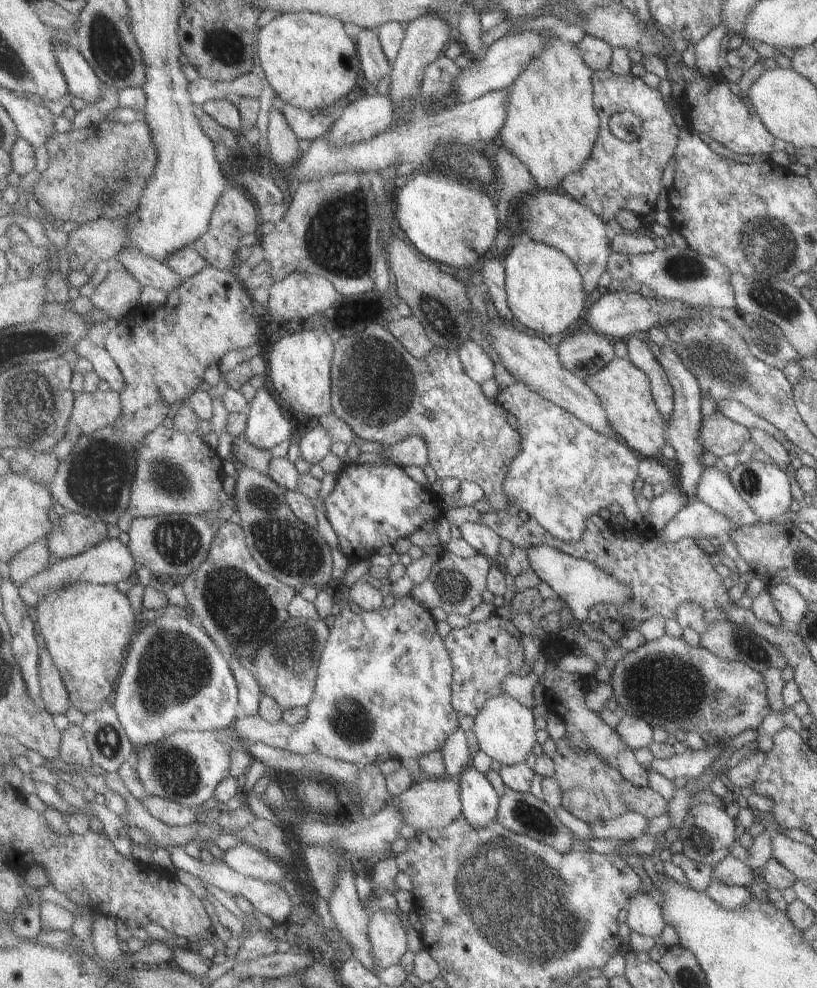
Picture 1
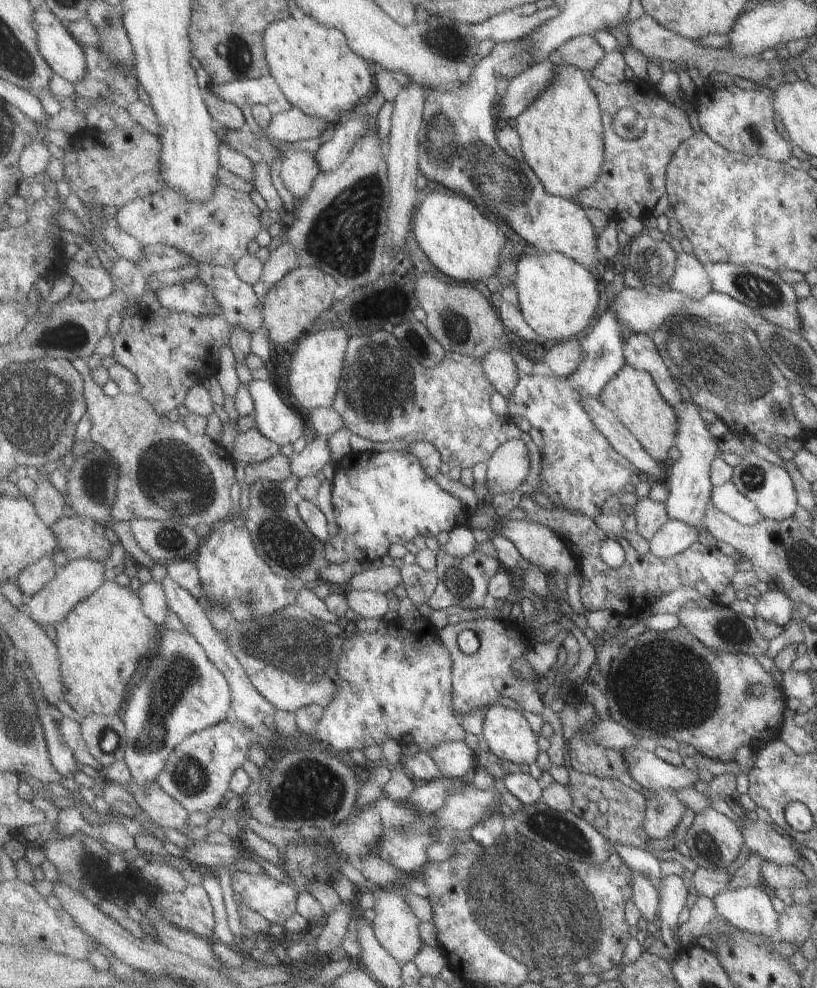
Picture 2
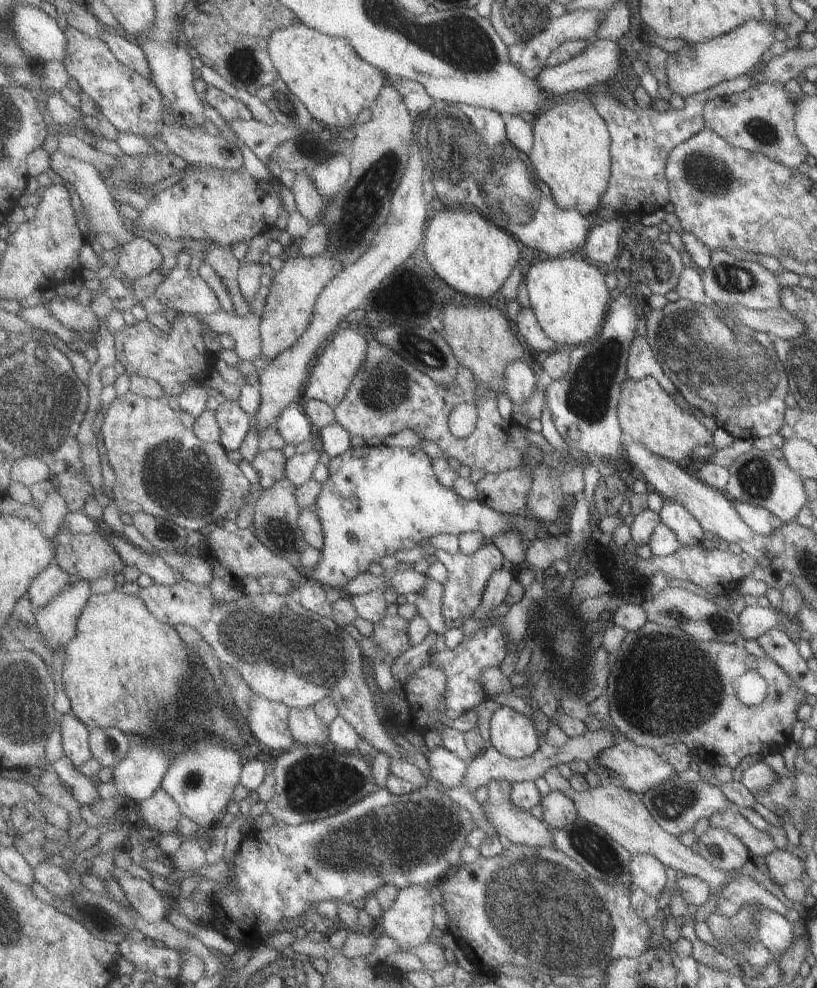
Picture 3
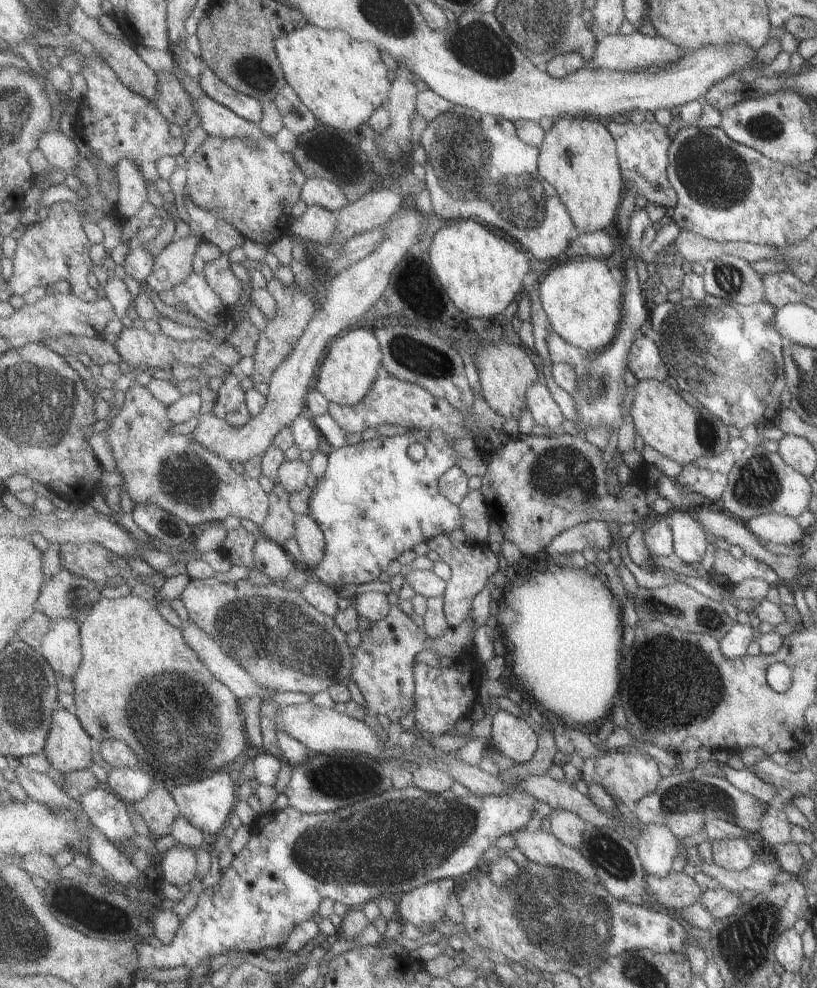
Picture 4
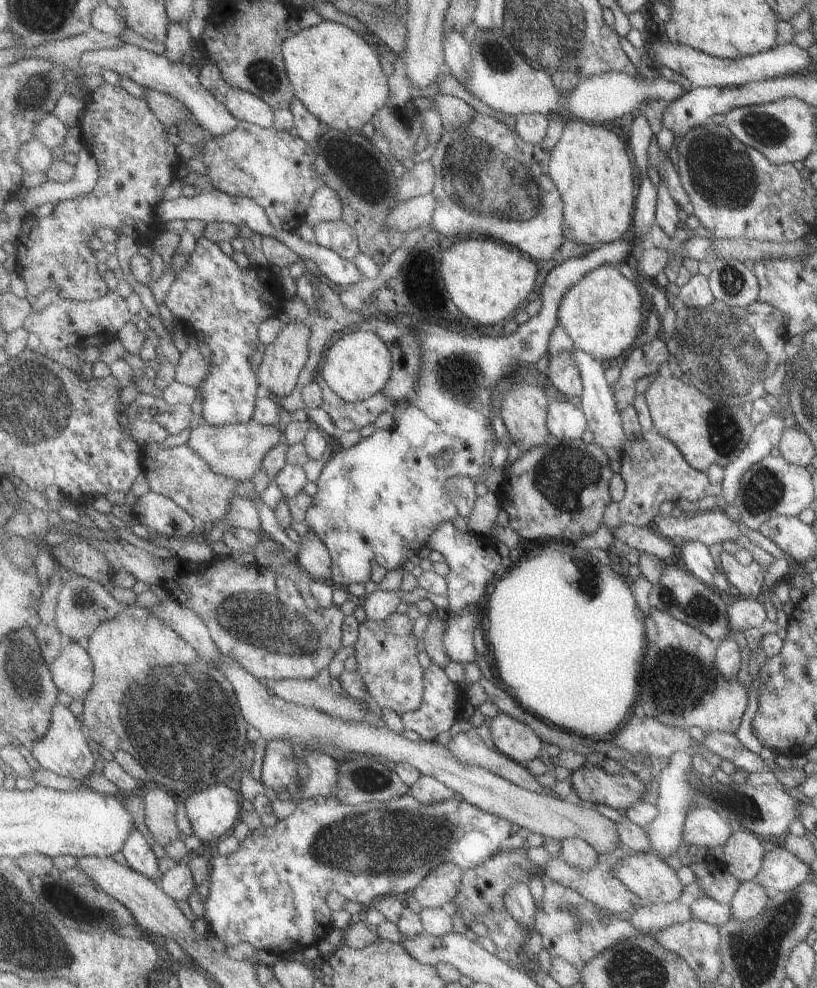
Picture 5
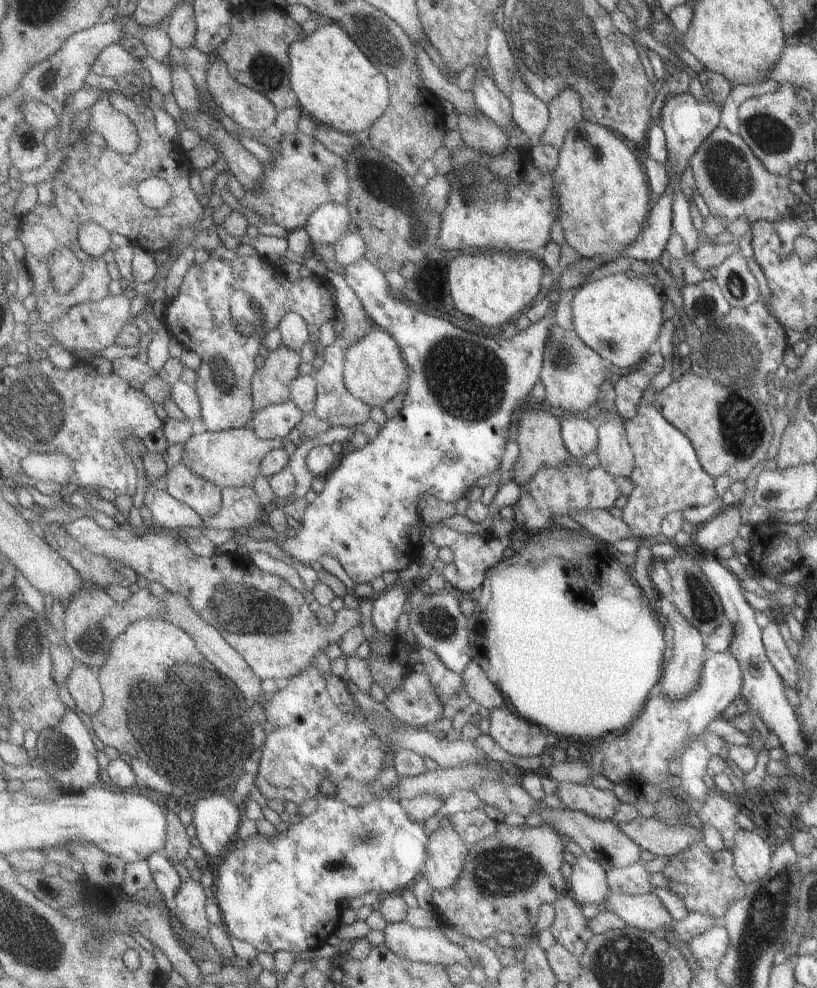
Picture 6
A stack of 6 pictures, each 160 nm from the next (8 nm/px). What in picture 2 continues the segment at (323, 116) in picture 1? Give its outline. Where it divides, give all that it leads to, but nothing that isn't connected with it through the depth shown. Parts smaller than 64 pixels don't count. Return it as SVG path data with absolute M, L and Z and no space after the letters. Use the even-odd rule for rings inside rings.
M300 108L274 115L271 124L261 129L262 137L281 142L297 143L298 140L319 138L328 127L332 127L325 119L305 114Z

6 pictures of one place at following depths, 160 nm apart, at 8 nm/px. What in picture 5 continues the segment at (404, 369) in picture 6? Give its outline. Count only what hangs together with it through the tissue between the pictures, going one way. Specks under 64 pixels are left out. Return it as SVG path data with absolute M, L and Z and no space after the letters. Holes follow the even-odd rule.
M358 328L333 339L324 352L318 373L342 399L357 402L385 390L392 378L393 369L390 346L378 334Z

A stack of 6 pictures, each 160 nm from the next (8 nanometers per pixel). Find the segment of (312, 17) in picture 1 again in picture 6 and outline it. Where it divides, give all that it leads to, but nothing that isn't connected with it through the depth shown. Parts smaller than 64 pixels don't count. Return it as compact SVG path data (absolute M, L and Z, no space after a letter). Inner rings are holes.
M320 20L317 30L305 40L297 41L291 46L289 57L291 86L298 96L299 105L305 115L316 122L353 135L355 132L369 130L387 112L392 98L388 78L376 63L365 56L364 51L341 24Z

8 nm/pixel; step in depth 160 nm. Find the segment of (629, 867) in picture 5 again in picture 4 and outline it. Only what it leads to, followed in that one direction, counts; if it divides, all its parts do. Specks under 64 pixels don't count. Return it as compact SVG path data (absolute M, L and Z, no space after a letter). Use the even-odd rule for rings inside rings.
M673 869L662 877L647 874L646 892L654 896L654 900L663 907L676 909L684 906L692 908L699 904L704 893L695 878L687 876L684 871L679 872Z

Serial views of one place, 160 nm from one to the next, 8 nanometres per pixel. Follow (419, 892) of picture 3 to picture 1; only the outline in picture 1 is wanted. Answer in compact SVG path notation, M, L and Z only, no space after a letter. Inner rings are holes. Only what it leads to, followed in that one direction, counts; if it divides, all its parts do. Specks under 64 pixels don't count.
M372 909L368 933L381 968L399 965L409 950L407 930L399 914L386 909Z

